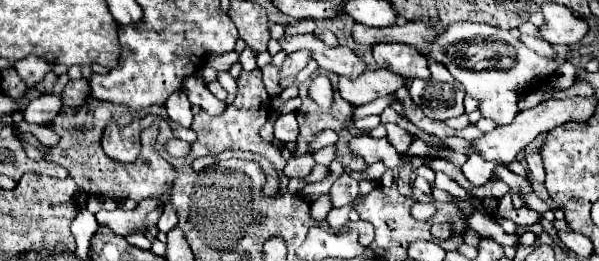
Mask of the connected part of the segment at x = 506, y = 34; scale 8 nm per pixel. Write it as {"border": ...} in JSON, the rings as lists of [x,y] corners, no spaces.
{"border":[[[456,23],[444,27],[442,35],[432,47],[432,53],[426,57],[446,65],[454,79],[466,87],[466,93],[482,101],[482,117],[494,119],[500,125],[512,123],[518,113],[520,95],[544,83],[558,69],[558,61],[548,61],[542,55],[530,51],[522,41],[514,39],[510,31],[484,23]]]}

